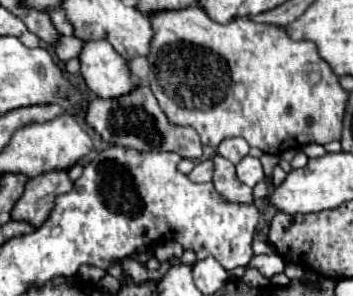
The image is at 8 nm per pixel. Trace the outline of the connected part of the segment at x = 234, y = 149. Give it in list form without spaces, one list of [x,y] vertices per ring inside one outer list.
[[[227,138],[227,140],[223,140],[223,142],[219,144],[217,152],[219,152],[223,158],[227,158],[229,162],[237,164],[237,162],[249,152],[249,144],[247,144],[243,138]]]

